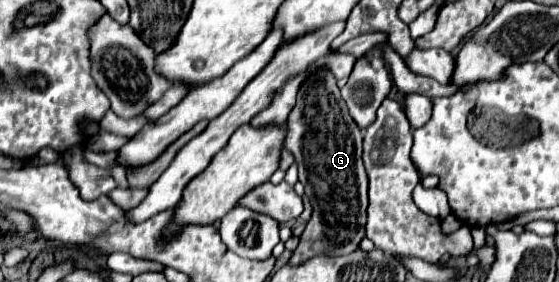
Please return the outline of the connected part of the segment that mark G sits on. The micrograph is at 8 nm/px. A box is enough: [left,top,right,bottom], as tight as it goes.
[284,72,368,266]

